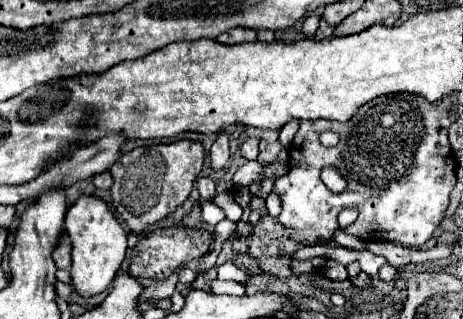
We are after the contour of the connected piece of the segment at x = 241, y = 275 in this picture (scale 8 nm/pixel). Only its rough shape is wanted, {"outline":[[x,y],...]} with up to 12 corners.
{"outline":[[233,262],[219,266],[219,280],[247,282],[249,276]]}

